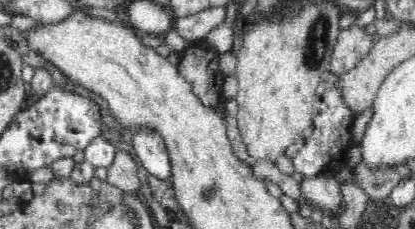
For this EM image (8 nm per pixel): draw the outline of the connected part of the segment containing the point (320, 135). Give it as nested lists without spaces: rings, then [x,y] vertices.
[[[330,71],[321,75],[321,82],[316,88],[313,114],[313,133],[292,158],[294,170],[301,172],[304,178],[319,175],[333,176],[341,168],[348,168],[349,151],[353,144],[353,123],[356,113],[343,99],[343,89],[339,85],[339,76]]]

